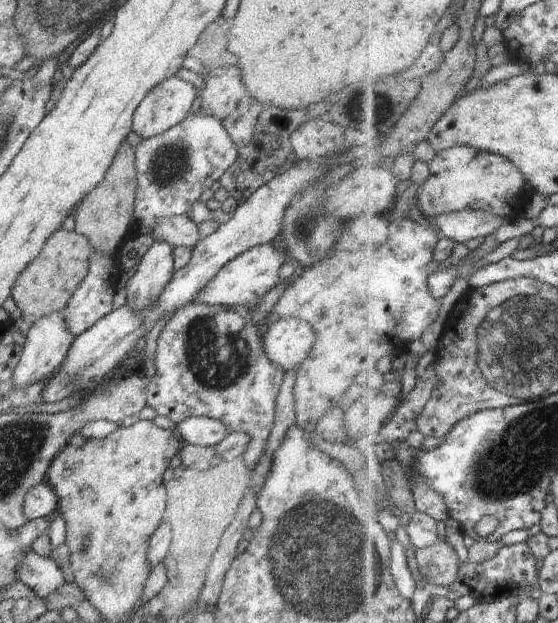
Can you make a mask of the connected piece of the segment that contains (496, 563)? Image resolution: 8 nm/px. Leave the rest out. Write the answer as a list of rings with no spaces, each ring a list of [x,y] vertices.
[[[516,543],[505,546],[492,560],[476,564],[469,560],[463,565],[459,577],[452,586],[444,590],[458,592],[461,596],[473,596],[480,603],[493,603],[503,598],[512,598],[520,603],[526,597],[531,597],[534,588],[540,587],[540,571],[538,573],[538,558],[534,556],[527,543]]]

